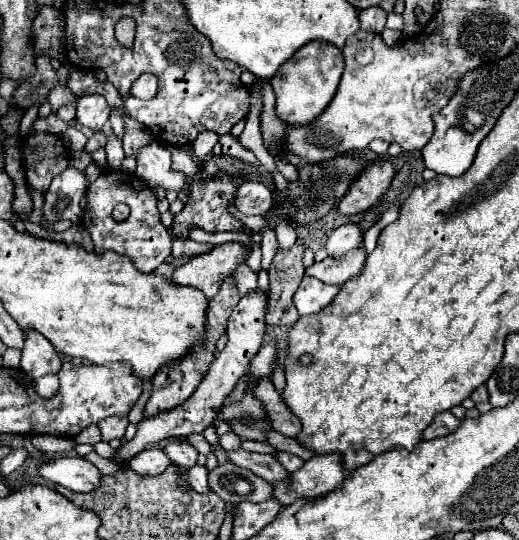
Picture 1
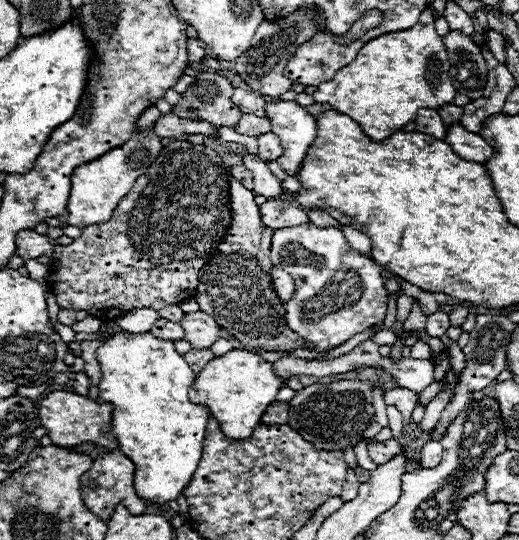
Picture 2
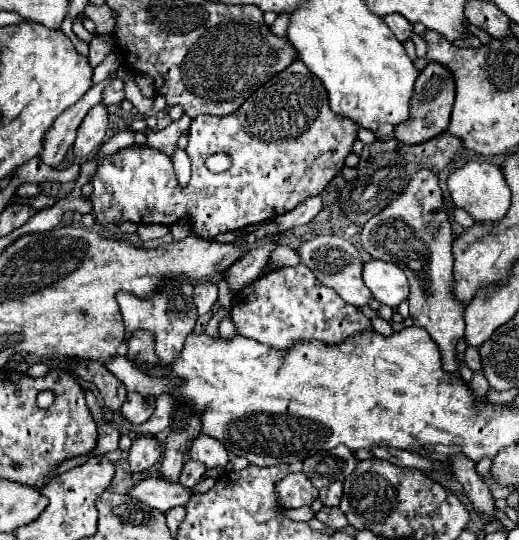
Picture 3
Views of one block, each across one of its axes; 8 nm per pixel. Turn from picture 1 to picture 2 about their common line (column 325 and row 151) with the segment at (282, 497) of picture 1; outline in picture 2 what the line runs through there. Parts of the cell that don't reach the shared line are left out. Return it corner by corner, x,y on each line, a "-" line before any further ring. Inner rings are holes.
454,124
446,138
446,142
450,142
452,150
460,156
460,158
470,158
470,162
488,162
494,154
494,150
486,144
484,138
480,138
478,134
474,132
468,132
464,130
460,124

